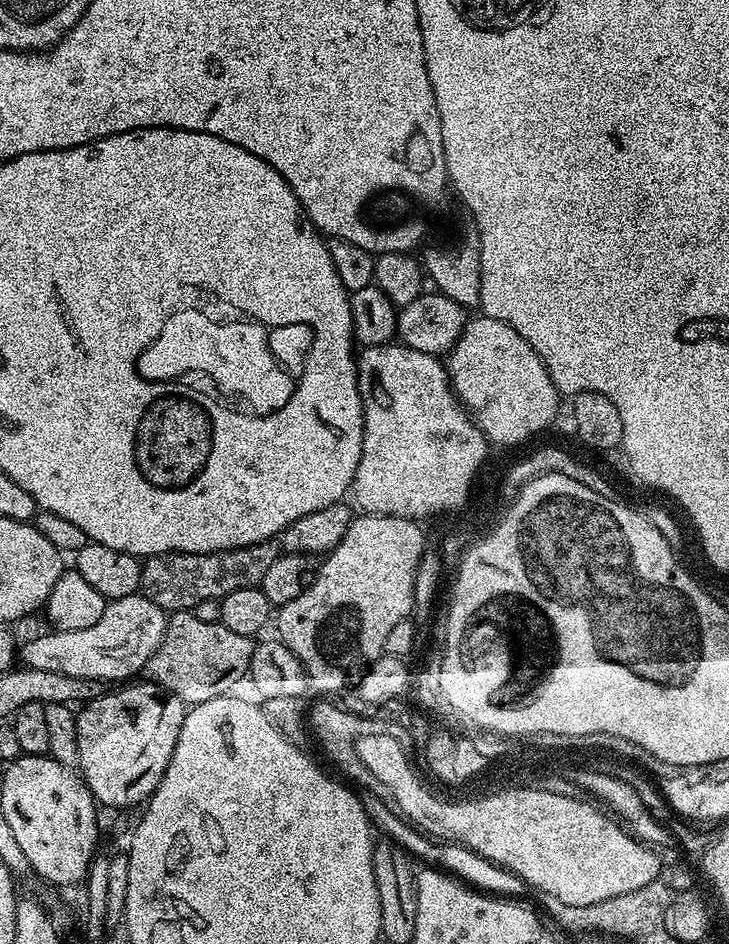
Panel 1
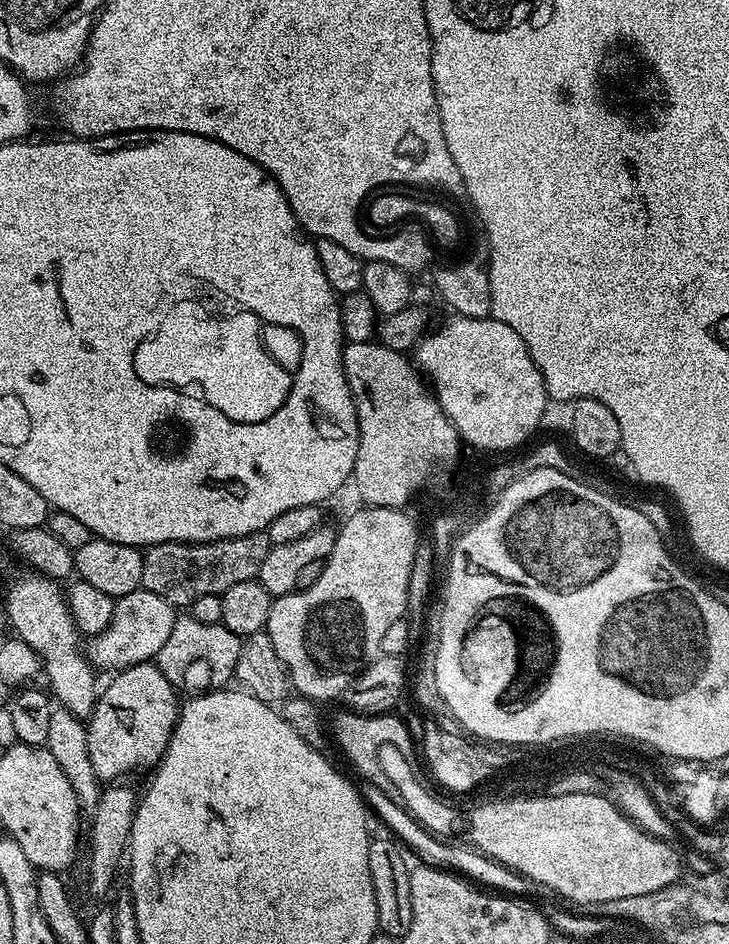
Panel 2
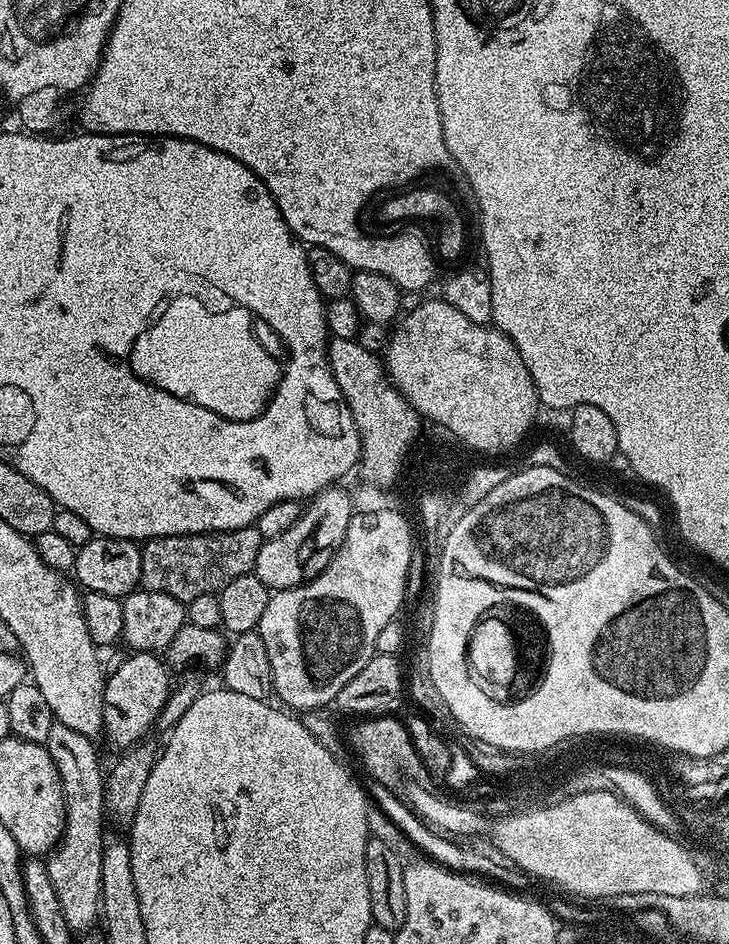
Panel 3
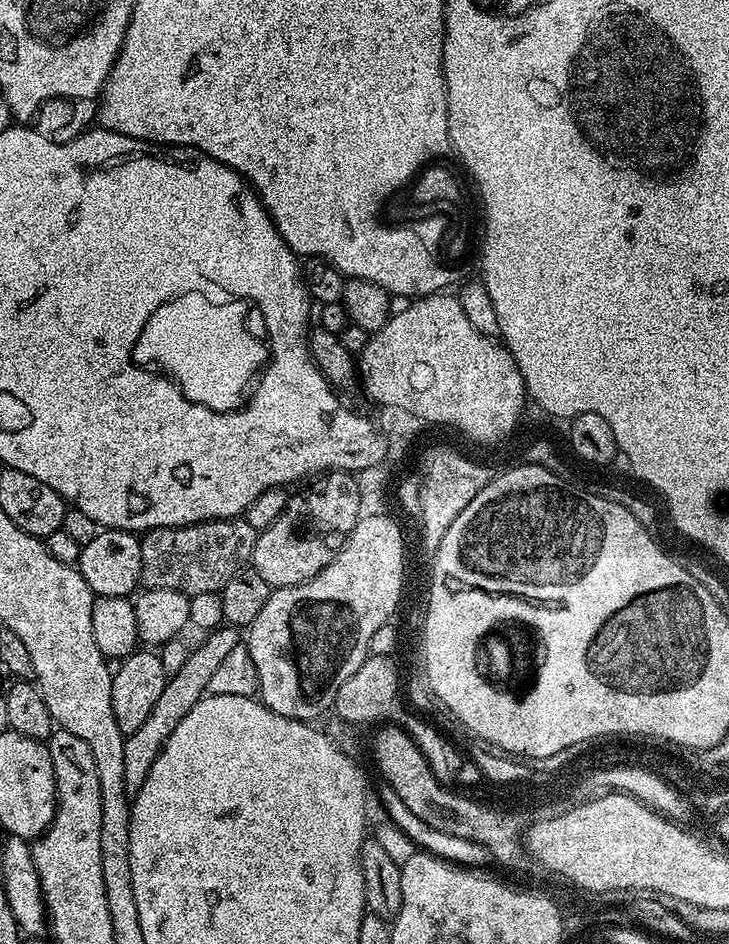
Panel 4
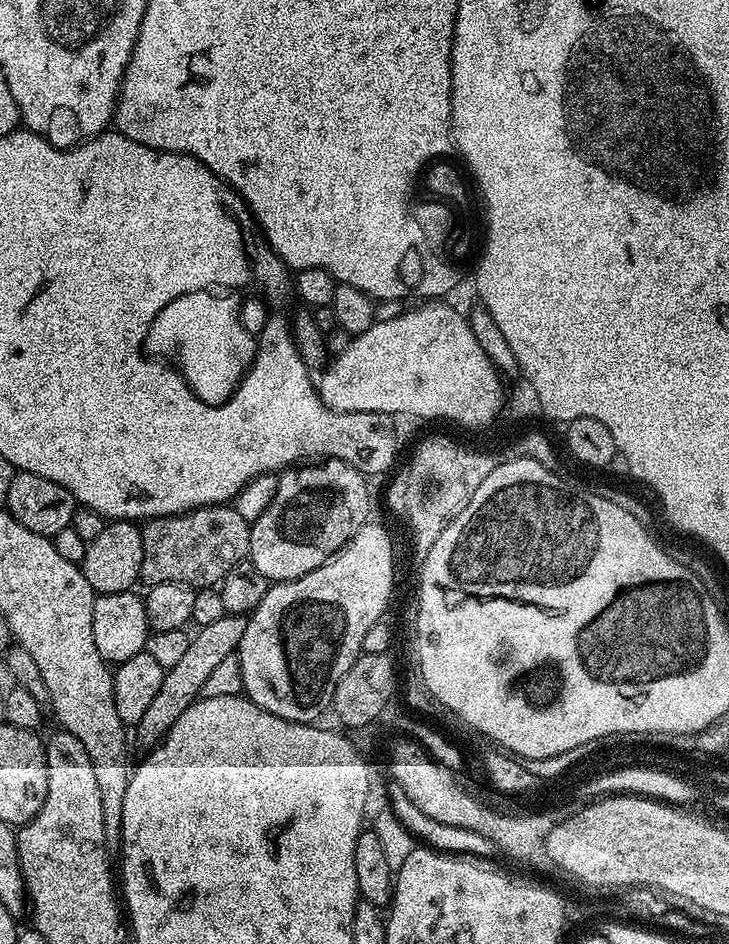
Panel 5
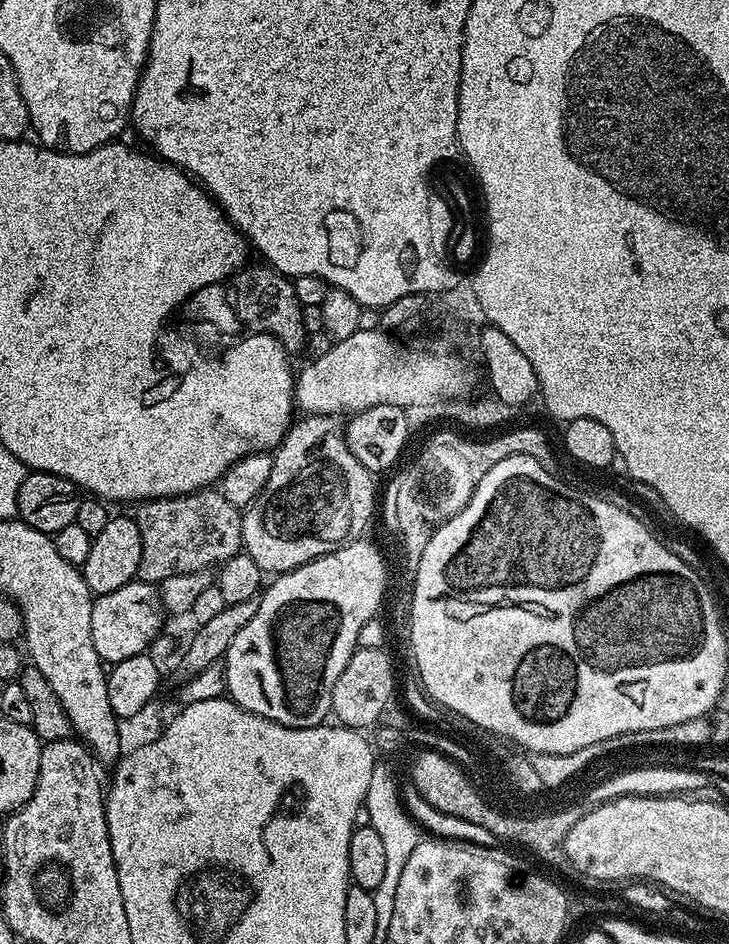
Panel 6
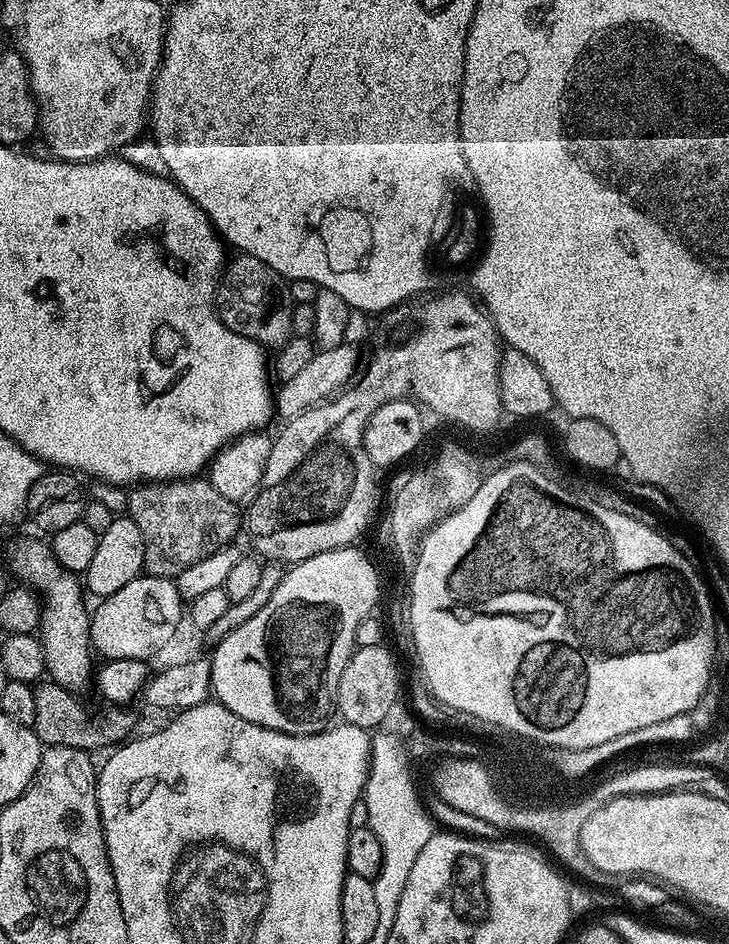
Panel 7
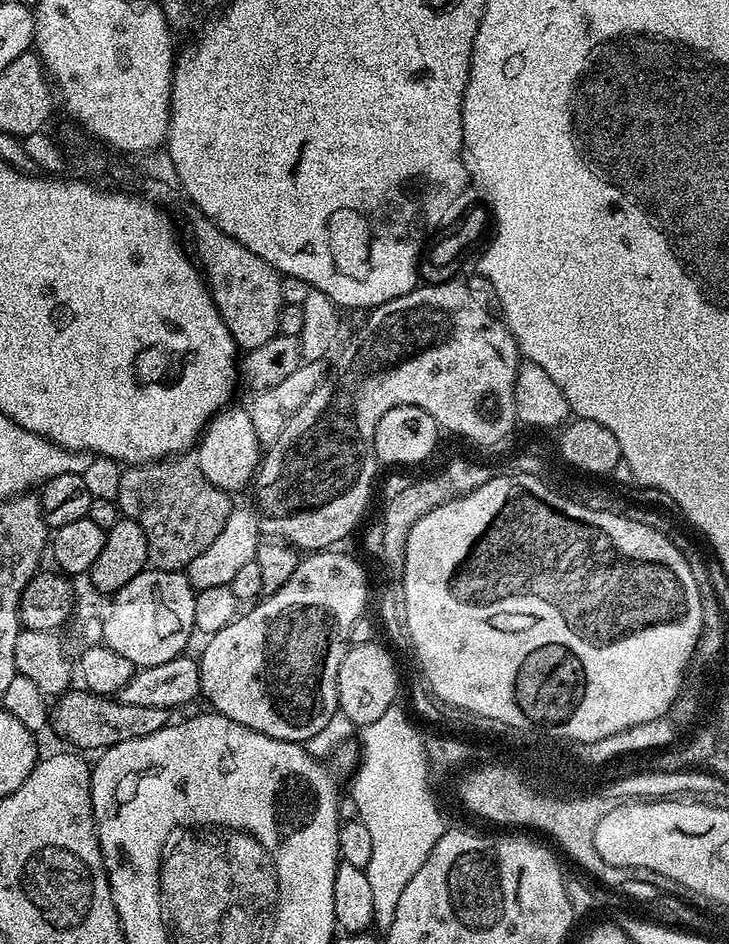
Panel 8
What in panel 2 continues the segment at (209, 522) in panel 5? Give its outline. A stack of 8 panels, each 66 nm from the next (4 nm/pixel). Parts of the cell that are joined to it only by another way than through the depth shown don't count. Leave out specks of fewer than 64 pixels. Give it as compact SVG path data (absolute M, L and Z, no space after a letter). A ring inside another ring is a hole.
M267 531L229 540L211 540L208 544L154 544L144 552L140 587L158 594L158 598L166 598L166 602L170 602L173 608L184 610L198 602L198 598L206 598L206 594L223 596L226 590L230 590L230 586L257 579L262 570L262 562L266 562L266 554L270 554L273 547L274 542L268 537Z

